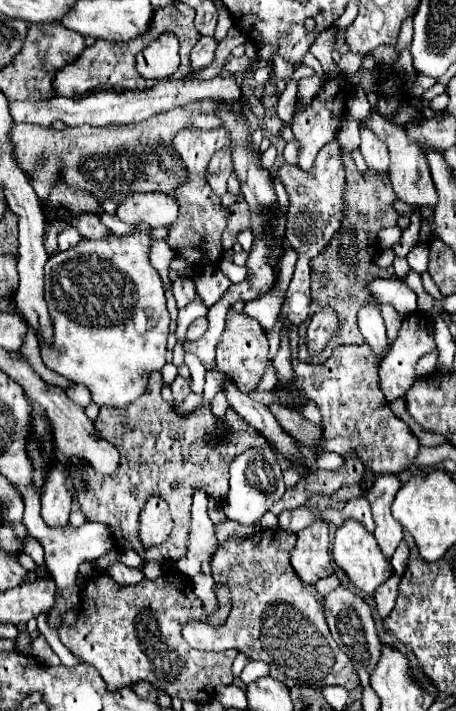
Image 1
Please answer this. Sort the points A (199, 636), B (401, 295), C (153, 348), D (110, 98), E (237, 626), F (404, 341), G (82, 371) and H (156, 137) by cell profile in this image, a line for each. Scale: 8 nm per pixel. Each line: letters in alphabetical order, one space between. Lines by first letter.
A E
B
C G
D
F
H

